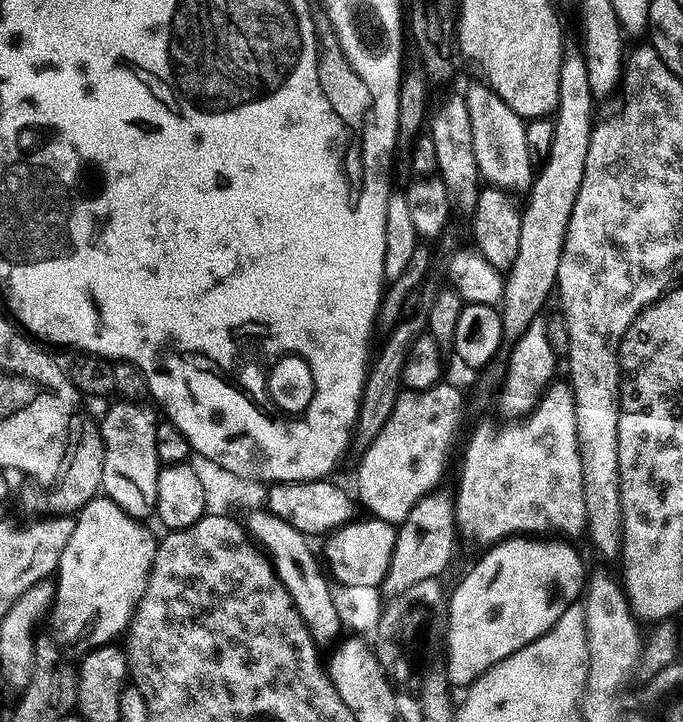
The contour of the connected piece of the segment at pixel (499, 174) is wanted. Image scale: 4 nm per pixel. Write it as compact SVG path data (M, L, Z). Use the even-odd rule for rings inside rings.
M487 85L472 89L466 94L474 138L475 160L481 179L501 191L527 191L535 180L536 168L532 164L529 143L526 142L527 123Z

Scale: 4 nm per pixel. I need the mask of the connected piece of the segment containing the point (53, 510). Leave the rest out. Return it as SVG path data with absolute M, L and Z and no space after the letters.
M92 426L86 429L76 448L73 447L69 460L58 481L58 485L52 489L45 490L33 480L23 481L21 488L19 485L17 498L21 510L31 519L41 519L43 517L75 517L89 504L97 499L102 488L103 467L105 465L105 444L101 437L99 427Z

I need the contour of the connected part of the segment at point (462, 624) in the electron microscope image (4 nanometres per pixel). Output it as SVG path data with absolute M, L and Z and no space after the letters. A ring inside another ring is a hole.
M513 538L503 540L501 544L495 544L492 548L487 549L487 551L483 553L484 557L469 570L468 577L460 584L460 589L457 590L453 598L452 595L450 598L450 633L446 641L446 662L447 664L449 662L449 666L446 666L446 672L453 685L458 686L458 684L465 684L465 686L471 686L475 684L477 680L481 680L492 668L502 662L506 662L514 654L518 654L526 646L538 642L542 637L549 636L558 626L560 619L568 612L569 608L573 607L573 605L581 599L582 593L586 588L584 560L568 544L571 543L565 542L560 538Z

